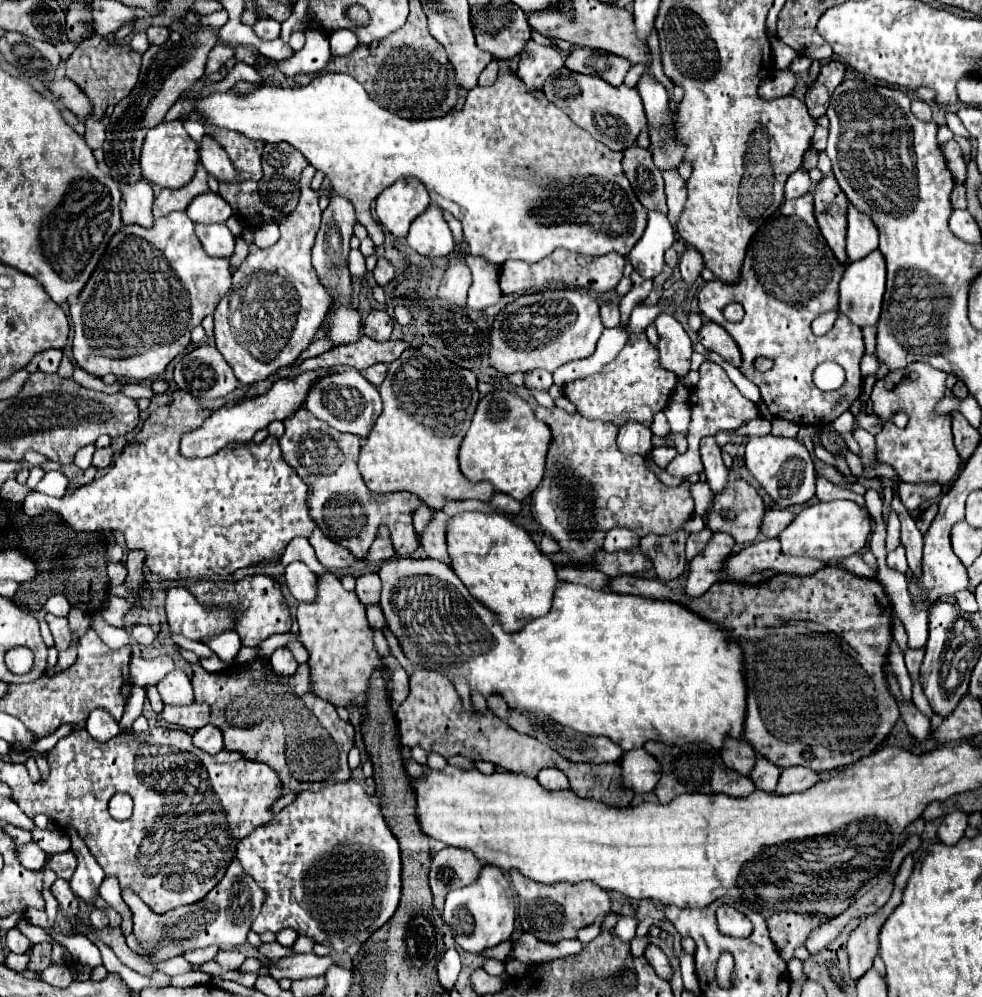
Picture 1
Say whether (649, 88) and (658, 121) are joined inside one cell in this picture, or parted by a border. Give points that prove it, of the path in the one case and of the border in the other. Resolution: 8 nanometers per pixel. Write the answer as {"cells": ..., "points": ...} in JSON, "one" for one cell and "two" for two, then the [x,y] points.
{"cells":"one","points":[[651,105]]}

